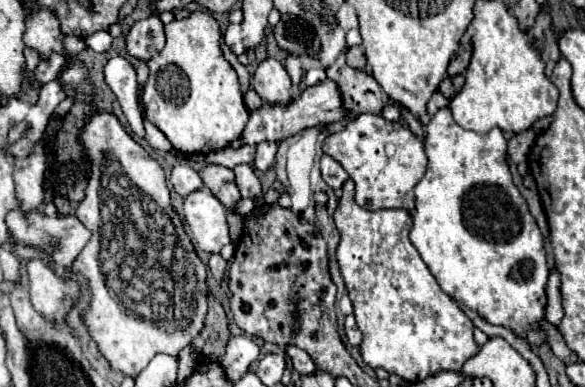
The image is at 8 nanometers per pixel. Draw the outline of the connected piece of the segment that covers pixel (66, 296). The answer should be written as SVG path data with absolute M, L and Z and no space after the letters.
M30 260L28 262L28 276L30 276L30 300L34 308L44 314L48 320L64 322L66 312L72 300L80 294L78 280L62 280L44 262Z

